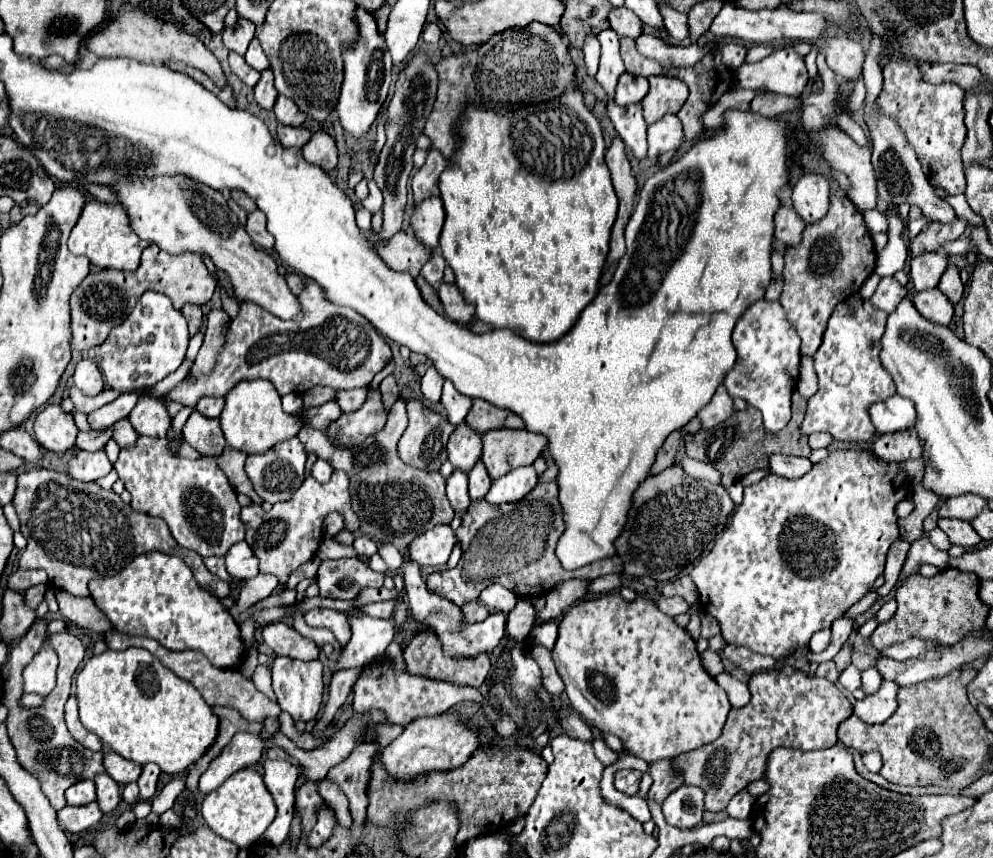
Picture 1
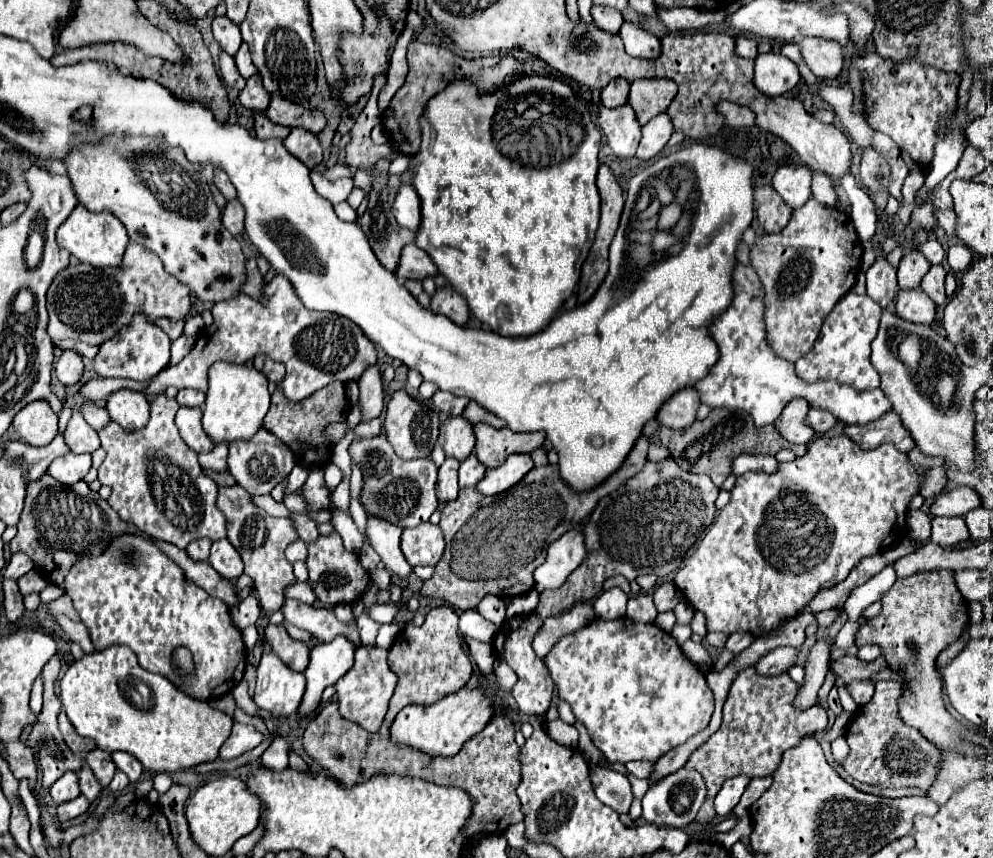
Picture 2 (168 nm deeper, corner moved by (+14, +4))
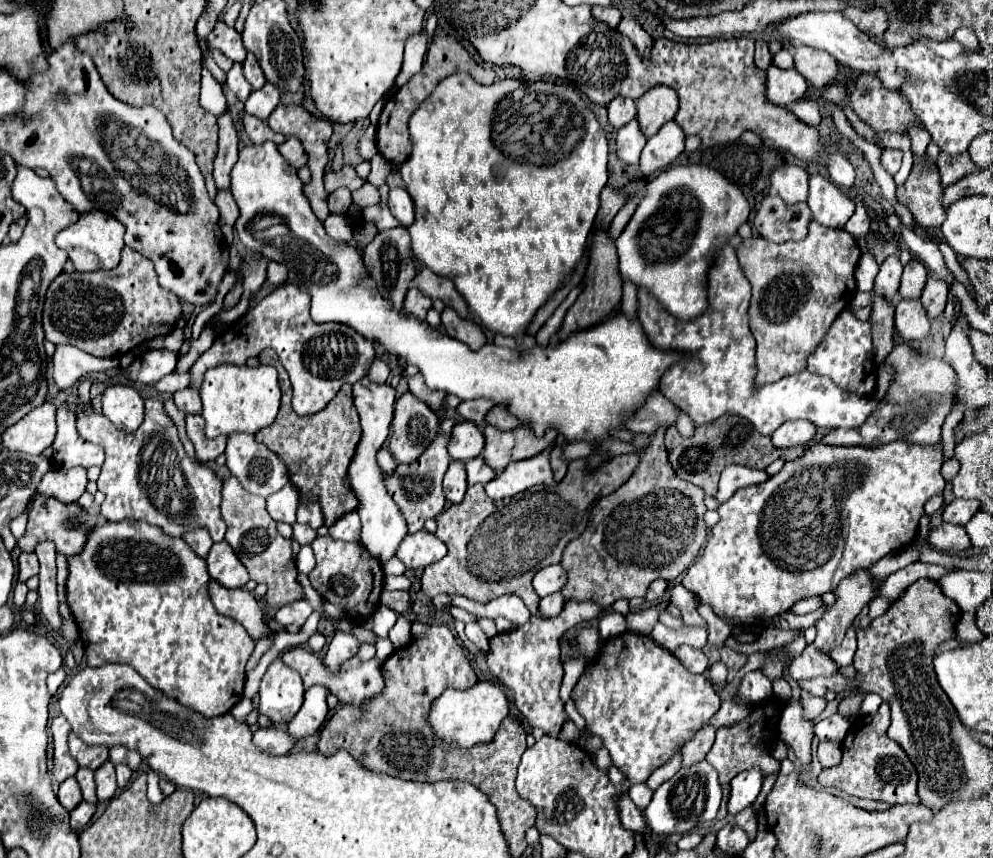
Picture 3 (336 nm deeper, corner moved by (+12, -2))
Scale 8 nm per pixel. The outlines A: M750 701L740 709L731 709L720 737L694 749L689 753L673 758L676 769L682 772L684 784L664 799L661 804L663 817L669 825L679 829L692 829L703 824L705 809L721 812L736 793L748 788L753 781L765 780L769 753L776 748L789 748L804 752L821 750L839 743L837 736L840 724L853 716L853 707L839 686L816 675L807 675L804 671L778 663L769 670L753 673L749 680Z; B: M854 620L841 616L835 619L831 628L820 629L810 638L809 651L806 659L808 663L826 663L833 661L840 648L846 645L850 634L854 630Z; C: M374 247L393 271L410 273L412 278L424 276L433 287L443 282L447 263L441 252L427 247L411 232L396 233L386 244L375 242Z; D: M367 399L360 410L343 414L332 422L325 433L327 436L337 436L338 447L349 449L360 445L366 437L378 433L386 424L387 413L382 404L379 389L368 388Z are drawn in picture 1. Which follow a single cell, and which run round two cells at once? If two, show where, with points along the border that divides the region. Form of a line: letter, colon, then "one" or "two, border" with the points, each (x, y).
A: two, border (684, 784), (696, 785), (703, 791), (705, 808)
B: two, border (831, 628), (831, 637), (827, 645), (819, 652), (809, 650)
C: two, border (435, 251), (421, 267), (421, 275)
D: one

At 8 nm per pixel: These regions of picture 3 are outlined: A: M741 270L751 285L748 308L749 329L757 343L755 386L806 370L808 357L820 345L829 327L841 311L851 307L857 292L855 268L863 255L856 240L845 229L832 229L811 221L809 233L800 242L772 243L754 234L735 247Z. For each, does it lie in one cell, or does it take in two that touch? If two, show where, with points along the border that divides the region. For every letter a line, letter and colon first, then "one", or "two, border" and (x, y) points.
A: one

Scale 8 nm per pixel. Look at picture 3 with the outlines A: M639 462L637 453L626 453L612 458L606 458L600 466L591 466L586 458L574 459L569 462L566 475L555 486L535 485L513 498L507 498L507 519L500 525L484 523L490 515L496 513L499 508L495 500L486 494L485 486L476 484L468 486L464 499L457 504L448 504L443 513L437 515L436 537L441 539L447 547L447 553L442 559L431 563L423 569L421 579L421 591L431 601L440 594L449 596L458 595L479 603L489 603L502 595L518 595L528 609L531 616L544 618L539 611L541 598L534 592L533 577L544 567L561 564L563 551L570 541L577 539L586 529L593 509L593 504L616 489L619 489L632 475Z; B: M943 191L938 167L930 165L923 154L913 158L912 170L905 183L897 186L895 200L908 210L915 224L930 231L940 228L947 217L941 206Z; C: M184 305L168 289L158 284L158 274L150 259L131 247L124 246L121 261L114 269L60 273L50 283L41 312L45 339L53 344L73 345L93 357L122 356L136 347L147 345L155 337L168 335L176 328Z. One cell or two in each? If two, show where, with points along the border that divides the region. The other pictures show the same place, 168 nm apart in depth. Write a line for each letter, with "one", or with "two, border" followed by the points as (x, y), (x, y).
A: one
B: one
C: one

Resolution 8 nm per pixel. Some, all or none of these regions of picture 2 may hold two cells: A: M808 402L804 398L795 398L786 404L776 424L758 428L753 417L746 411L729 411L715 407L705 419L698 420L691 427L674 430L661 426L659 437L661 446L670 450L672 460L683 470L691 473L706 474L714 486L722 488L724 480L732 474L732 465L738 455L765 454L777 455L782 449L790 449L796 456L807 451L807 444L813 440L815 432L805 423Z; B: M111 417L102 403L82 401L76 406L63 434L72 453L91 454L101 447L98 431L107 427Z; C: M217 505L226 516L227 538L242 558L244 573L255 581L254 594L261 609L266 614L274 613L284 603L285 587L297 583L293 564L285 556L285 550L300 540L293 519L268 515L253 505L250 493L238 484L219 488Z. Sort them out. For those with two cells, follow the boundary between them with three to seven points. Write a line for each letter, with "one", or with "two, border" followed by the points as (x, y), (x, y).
A: two, border (776, 424), (775, 427), (778, 432), (789, 442), (806, 444)
B: two, border (79, 406), (83, 418), (97, 431)
C: one

